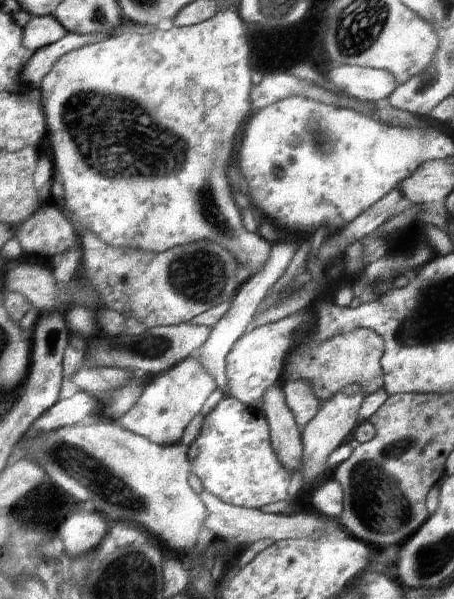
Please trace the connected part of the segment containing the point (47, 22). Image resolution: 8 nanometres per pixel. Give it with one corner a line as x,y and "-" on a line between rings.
32,16
23,27
23,46
35,52
64,37
62,26
54,16

